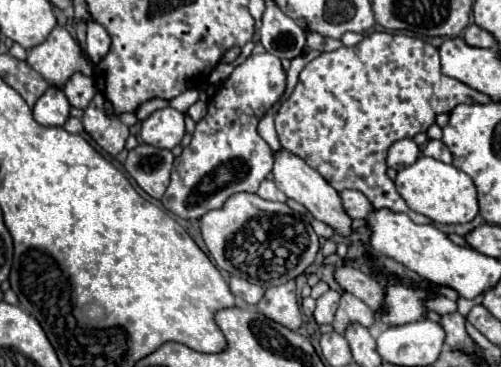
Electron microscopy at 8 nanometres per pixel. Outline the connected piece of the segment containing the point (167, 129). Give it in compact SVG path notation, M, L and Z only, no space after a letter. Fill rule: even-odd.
M166 107L154 111L146 121L142 121L142 139L144 143L160 149L174 149L184 137L184 113Z

